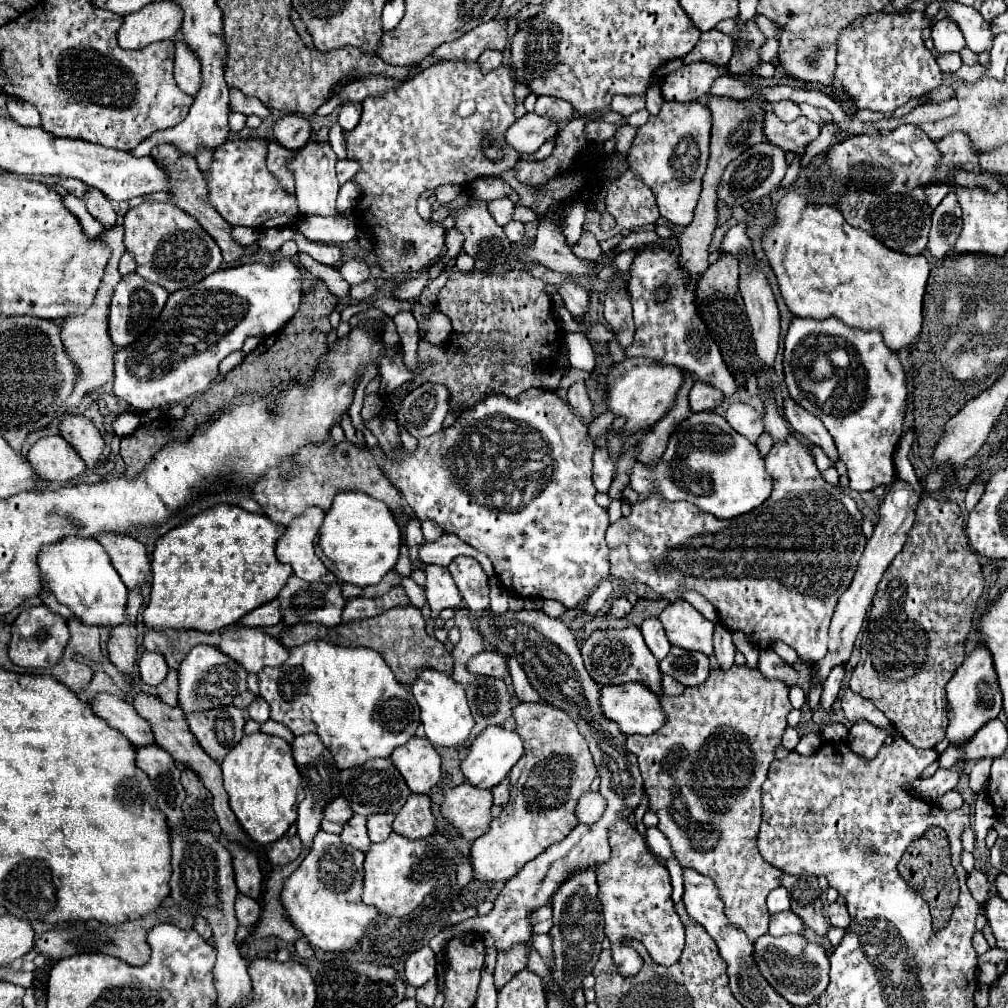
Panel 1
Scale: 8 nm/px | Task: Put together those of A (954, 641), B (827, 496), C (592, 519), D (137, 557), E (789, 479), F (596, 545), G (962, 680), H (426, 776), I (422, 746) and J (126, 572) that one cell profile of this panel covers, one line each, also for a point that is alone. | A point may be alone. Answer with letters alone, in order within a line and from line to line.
A
B E
C F
D J
G
H I

